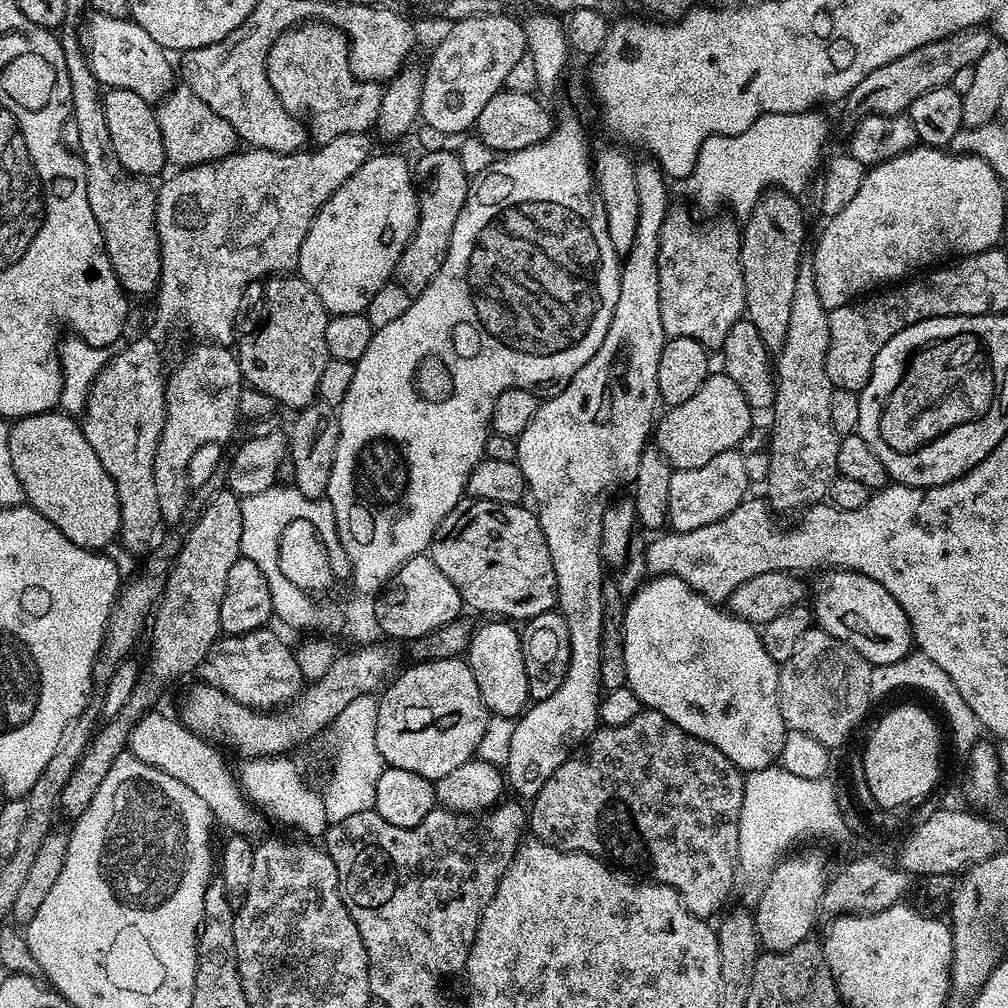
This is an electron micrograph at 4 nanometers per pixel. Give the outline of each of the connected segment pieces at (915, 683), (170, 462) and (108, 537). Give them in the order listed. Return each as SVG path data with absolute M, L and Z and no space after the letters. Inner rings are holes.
M913 650L904 660L890 664L877 664L873 667L870 678L870 690L873 697L888 696L891 692L898 691L899 688L913 688L916 692L925 692L944 711L944 716L948 719L949 726L952 727L952 736L956 739L957 746L964 748L963 750L977 747L979 740L976 739L979 738L980 732L982 733L979 718L974 714L974 710L970 710L970 706L962 698L962 694L958 694L958 686L954 686L954 682L950 682L949 676L935 662L930 662L930 658L926 658L926 654Z
M200 342L197 348L192 348L184 356L184 365L174 367L167 373L165 386L165 425L162 426L161 436L158 438L157 449L154 450L154 483L158 492L158 510L160 519L165 525L176 524L184 516L188 508L188 467L194 453L207 444L223 445L224 440L231 438L236 430L236 420L241 417L238 410L238 398L242 391L242 377L240 364L236 360L235 351L222 344ZM200 400L204 400L204 432L200 429Z
M60 410L19 417L9 427L8 434L14 470L22 484L29 507L35 509L37 515L46 517L75 545L88 551L105 549L102 547L119 537L122 512L115 484L86 440L81 423L75 417Z

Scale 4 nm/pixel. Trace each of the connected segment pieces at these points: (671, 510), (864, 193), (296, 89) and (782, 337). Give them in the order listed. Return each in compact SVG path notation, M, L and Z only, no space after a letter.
M738 450L718 454L718 458L710 458L710 462L706 462L706 466L698 466L694 470L673 471L670 478L667 527L674 532L689 532L690 530L698 530L698 526L710 526L729 516L749 495L748 488L750 488L750 482L746 478L742 454Z
M917 146L901 156L869 167L858 194L854 194L854 199L843 210L830 217L811 255L814 286L818 286L822 306L829 310L840 308L855 301L855 296L863 297L881 286L895 285L949 258L972 256L975 252L997 247L1004 232L1003 186L1000 176L982 157L956 155L944 148Z
M327 22L297 24L295 28L283 32L270 46L266 58L266 78L270 78L270 86L274 86L274 94L278 94L282 106L286 106L290 115L304 121L311 139L316 139L313 141L323 142L338 138L338 134L367 133L375 129L384 89L379 83L356 79L348 61L349 51L348 37L337 25Z
M765 191L742 224L740 261L742 262L742 278L746 286L744 311L747 320L754 322L754 326L758 326L758 334L762 334L762 342L772 354L779 353L780 347L786 342L786 329L790 326L790 305L794 302L794 282L798 282L800 262L805 255L804 212L796 200L799 199L790 192Z

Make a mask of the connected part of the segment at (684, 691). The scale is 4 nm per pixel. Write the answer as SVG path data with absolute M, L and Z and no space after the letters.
M677 576L645 579L624 609L627 687L634 690L645 709L660 712L686 730L686 734L694 734L694 738L702 738L722 750L745 774L779 761L786 731L780 709L780 665L766 654L760 635L753 632L752 636L751 631L747 623L705 596L699 596Z

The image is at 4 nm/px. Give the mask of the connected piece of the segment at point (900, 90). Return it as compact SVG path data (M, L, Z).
M977 26L965 28L926 46L918 46L918 50L910 50L910 54L902 54L902 58L894 58L894 62L886 62L886 66L878 66L878 70L866 74L866 78L862 78L862 82L858 82L858 86L854 86L852 93L846 97L846 105L856 118L907 113L914 98L922 98L926 90L951 85L954 74L965 66L976 64L993 43L993 33L987 27Z

